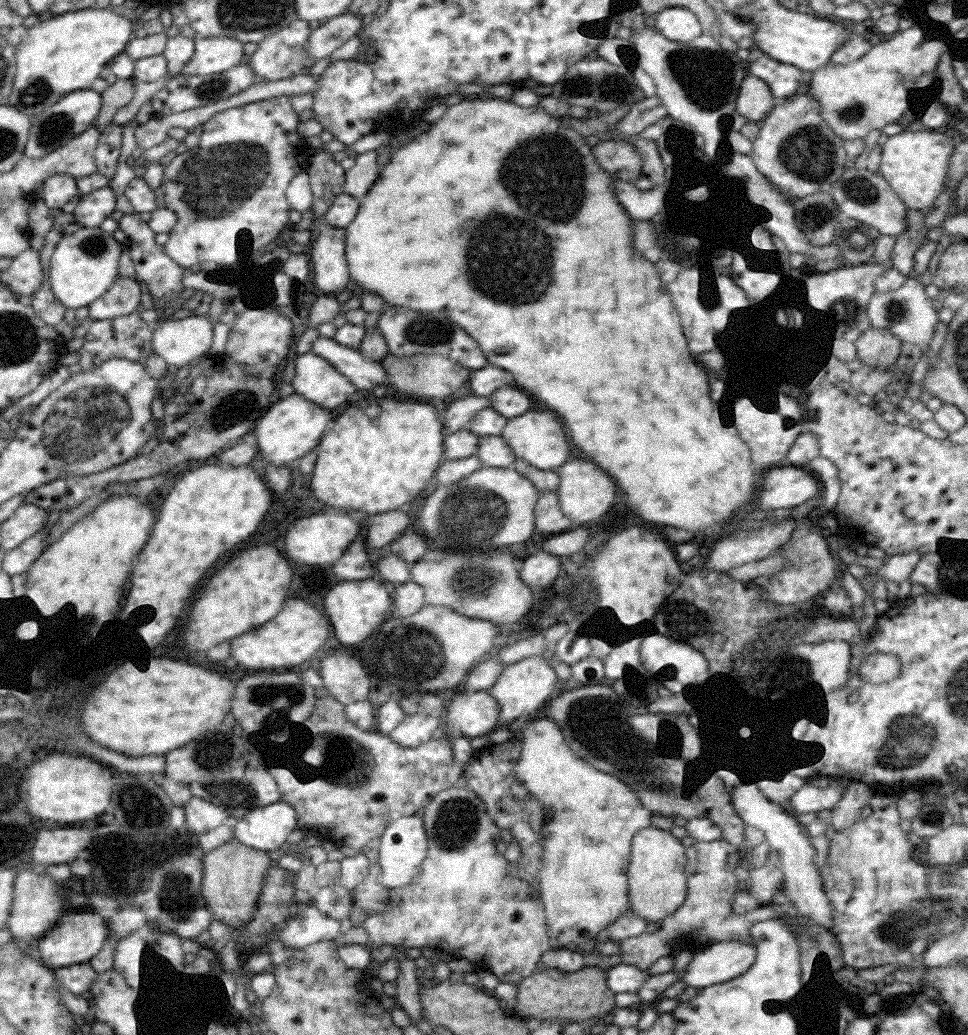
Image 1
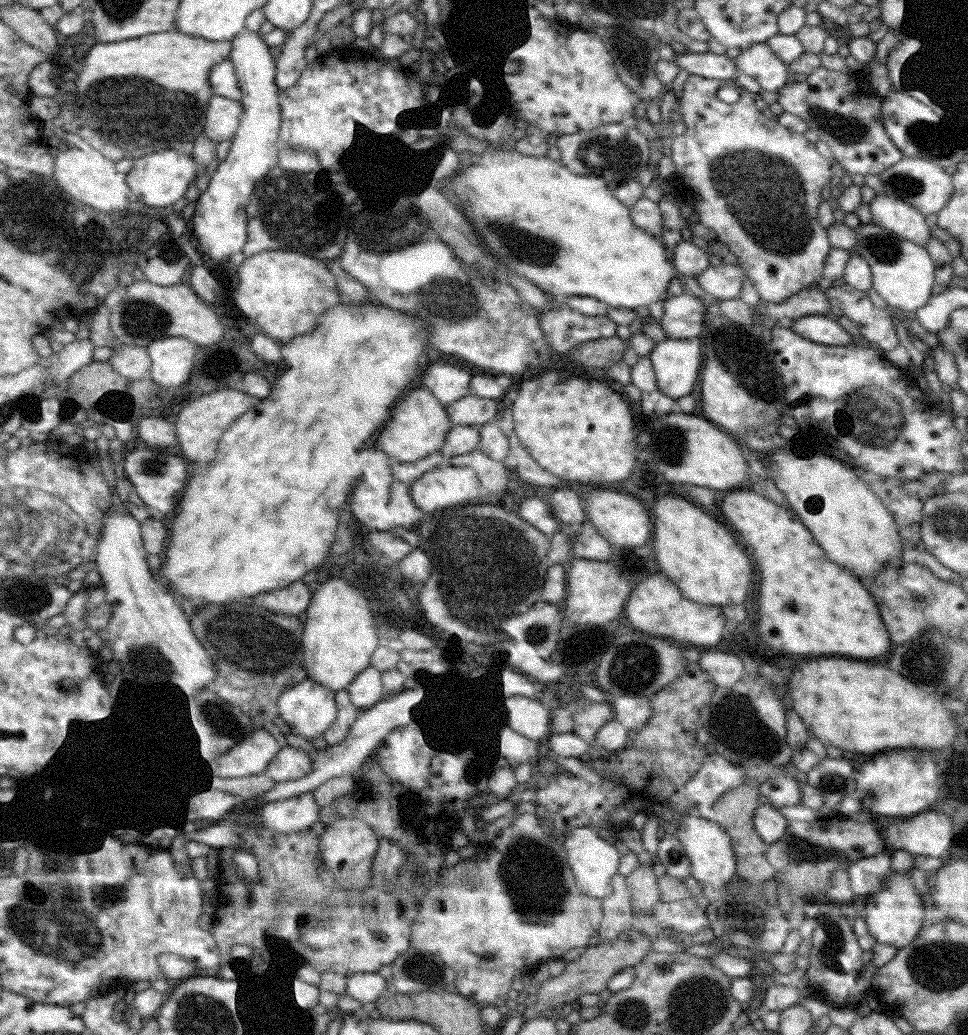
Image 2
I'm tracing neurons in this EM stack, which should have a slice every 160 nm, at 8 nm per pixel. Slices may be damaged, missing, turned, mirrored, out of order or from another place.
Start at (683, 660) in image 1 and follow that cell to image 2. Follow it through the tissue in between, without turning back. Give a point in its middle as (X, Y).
(311, 709)

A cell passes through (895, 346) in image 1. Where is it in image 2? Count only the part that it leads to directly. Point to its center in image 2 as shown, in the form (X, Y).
(97, 387)

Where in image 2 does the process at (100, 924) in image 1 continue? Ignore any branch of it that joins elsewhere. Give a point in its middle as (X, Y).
(894, 917)

